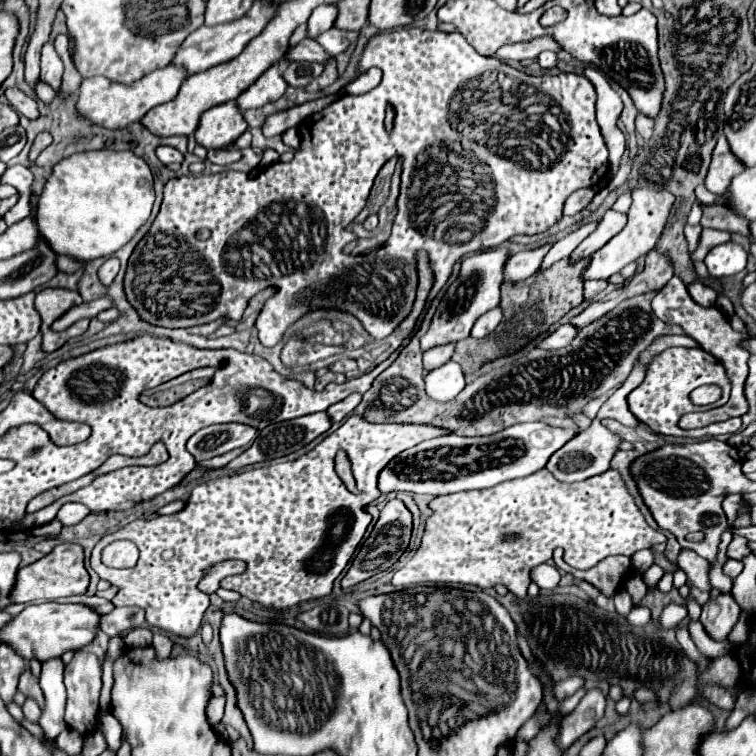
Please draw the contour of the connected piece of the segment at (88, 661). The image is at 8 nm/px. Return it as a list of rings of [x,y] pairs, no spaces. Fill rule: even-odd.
[[[76,652],[72,662],[64,668],[66,684],[66,724],[88,734],[96,730],[98,722],[98,698],[102,688],[102,666],[98,658],[90,652]]]

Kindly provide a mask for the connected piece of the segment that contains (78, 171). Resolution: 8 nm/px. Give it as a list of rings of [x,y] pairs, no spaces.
[[[80,152],[58,162],[38,202],[36,224],[58,256],[90,262],[120,250],[148,220],[154,204],[152,172],[132,152]]]

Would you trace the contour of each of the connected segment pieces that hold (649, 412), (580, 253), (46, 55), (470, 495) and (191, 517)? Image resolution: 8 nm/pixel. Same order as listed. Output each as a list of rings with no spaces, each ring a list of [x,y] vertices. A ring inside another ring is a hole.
[[[668,348],[662,354],[658,354],[650,366],[648,366],[648,374],[646,380],[628,396],[628,404],[630,404],[630,412],[644,422],[648,428],[652,428],[656,434],[664,434],[664,436],[680,436],[680,438],[714,438],[720,434],[734,434],[740,430],[742,420],[728,420],[728,422],[720,422],[718,428],[708,426],[708,428],[700,428],[696,430],[696,434],[682,434],[682,430],[678,428],[678,420],[680,416],[684,416],[686,412],[692,410],[704,410],[706,406],[694,406],[690,402],[690,392],[702,384],[716,384],[722,386],[722,398],[712,404],[712,406],[724,406],[730,398],[730,380],[724,374],[724,366],[702,348]]]
[[[608,210],[604,214],[604,218],[600,220],[598,228],[588,238],[584,238],[582,244],[574,250],[572,260],[582,260],[582,258],[594,254],[596,250],[600,250],[612,236],[616,236],[626,226],[626,220],[628,220],[626,214],[620,214],[616,210]]]
[[[46,42],[44,48],[42,48],[42,72],[40,72],[40,78],[46,84],[50,84],[54,90],[60,90],[62,74],[64,74],[64,64],[62,64],[54,44]]]
[[[542,468],[532,476],[502,482],[490,490],[438,496],[428,506],[432,508],[432,516],[426,520],[422,544],[414,558],[394,574],[394,586],[398,590],[414,588],[418,584],[438,588],[466,584],[484,590],[504,584],[516,598],[524,598],[530,584],[530,570],[548,562],[556,546],[564,548],[566,562],[570,562],[570,566],[584,570],[606,556],[632,556],[638,550],[666,542],[662,532],[648,526],[618,470],[606,470],[588,480],[568,484],[556,480],[546,468]]]
[[[350,416],[336,432],[326,436],[312,451],[300,456],[298,460],[276,463],[267,461],[257,468],[246,470],[246,472],[232,472],[226,476],[220,476],[216,480],[208,480],[204,484],[198,484],[186,506],[172,514],[172,516],[158,516],[152,519],[136,519],[120,528],[114,534],[104,536],[98,546],[92,550],[90,566],[94,572],[120,588],[118,596],[112,598],[114,606],[140,606],[146,610],[146,622],[152,626],[158,626],[170,634],[176,636],[190,636],[194,634],[202,624],[202,614],[206,612],[210,600],[208,594],[202,594],[198,590],[200,576],[204,570],[216,562],[222,560],[242,560],[246,562],[246,572],[228,576],[222,580],[222,586],[228,590],[236,590],[242,596],[260,602],[266,608],[284,610],[298,602],[306,602],[312,598],[324,598],[332,592],[334,580],[340,576],[340,572],[346,568],[348,560],[352,558],[358,542],[362,540],[372,516],[366,512],[366,504],[377,499],[381,492],[378,489],[378,474],[380,470],[396,458],[400,452],[430,440],[438,436],[450,434],[446,428],[430,426],[430,424],[370,424],[362,416]],[[338,450],[350,452],[352,472],[359,495],[352,494],[346,490],[340,478],[336,478],[334,472],[334,456]],[[112,540],[130,540],[136,542],[140,550],[140,560],[130,570],[114,570],[102,564],[100,556],[104,546],[108,546]]]

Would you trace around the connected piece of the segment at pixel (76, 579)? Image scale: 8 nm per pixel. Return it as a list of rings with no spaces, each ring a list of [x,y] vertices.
[[[64,542],[58,544],[50,554],[42,556],[30,566],[24,566],[20,570],[20,576],[16,578],[16,588],[12,592],[12,602],[34,602],[34,600],[56,600],[64,596],[84,594],[88,588],[90,576],[84,568],[84,548],[80,544]]]

